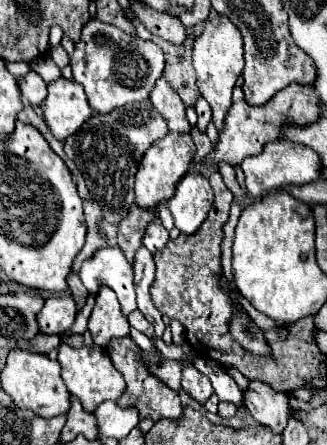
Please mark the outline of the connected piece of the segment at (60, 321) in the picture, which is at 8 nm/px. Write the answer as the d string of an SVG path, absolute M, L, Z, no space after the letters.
M50 296L38 314L40 334L50 336L68 332L74 324L74 316L76 304L72 302L72 296Z

